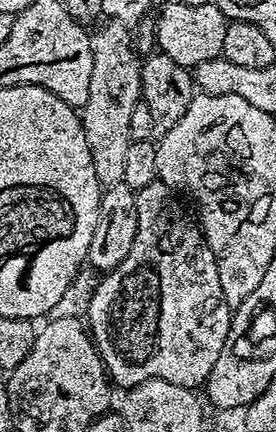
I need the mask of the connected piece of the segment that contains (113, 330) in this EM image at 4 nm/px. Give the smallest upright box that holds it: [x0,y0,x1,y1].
[86,178,229,390]

